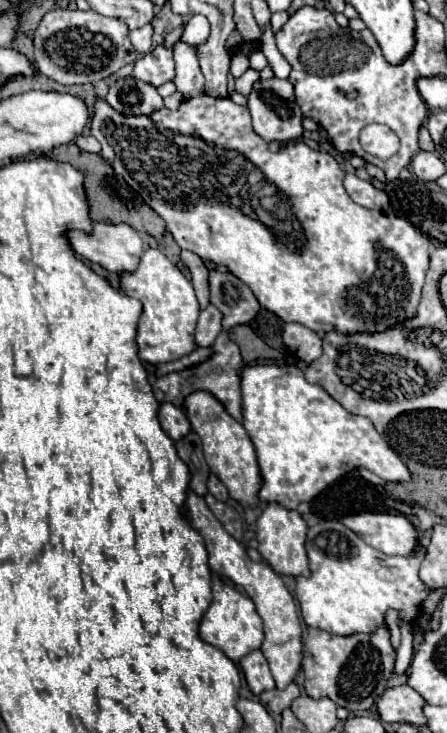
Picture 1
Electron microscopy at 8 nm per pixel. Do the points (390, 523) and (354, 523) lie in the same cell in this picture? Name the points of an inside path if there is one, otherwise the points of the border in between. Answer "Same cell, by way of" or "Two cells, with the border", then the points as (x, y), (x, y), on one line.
Same cell, by way of (364, 519)

